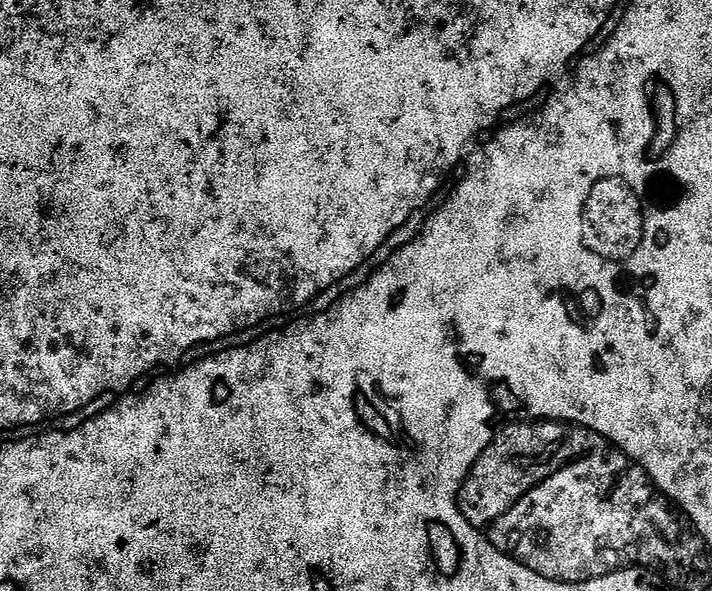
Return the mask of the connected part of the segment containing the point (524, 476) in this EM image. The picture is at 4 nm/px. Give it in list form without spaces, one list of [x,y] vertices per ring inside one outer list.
[[[510,414],[498,422],[494,436],[489,437],[488,444],[477,452],[476,460],[468,464],[456,484],[455,493],[451,495],[456,513],[461,515],[464,524],[470,528],[484,524],[492,518],[500,518],[510,512],[510,506],[518,502],[534,488],[534,484],[546,478],[560,462],[572,456],[572,446],[576,450],[578,442],[590,442],[596,436],[609,436],[609,432],[600,432],[599,428],[585,426],[580,422],[567,420],[567,417],[555,414]]]

